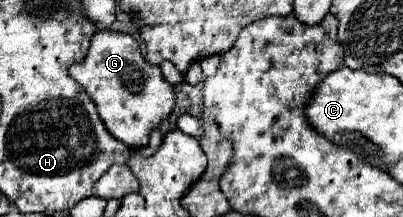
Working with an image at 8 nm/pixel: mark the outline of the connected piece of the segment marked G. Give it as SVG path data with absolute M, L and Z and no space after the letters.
M97 28L91 38L87 56L73 64L69 74L95 102L107 130L131 148L147 146L151 128L159 126L175 104L173 86L163 78L159 66L147 64L147 60L141 56L139 42L125 32Z

